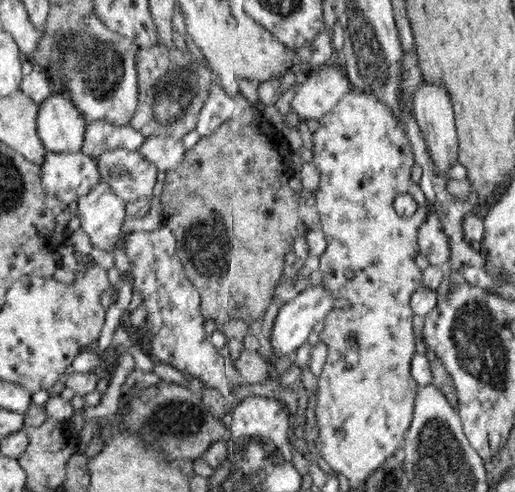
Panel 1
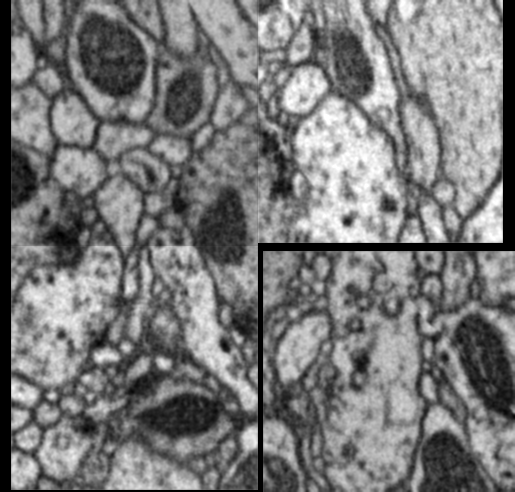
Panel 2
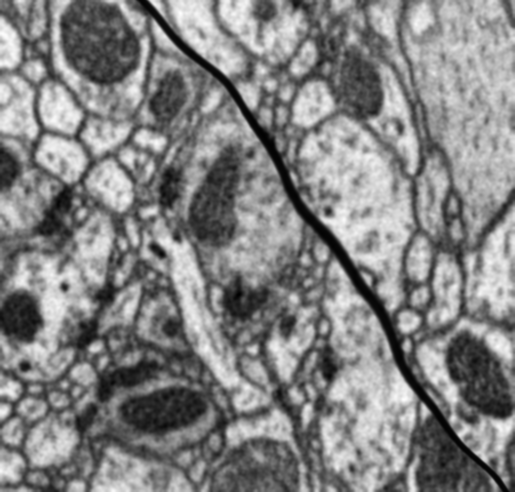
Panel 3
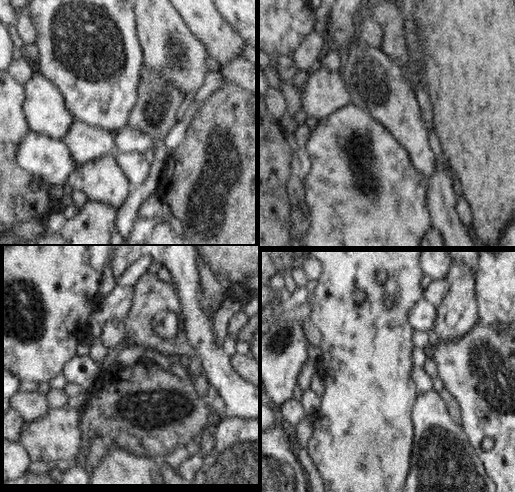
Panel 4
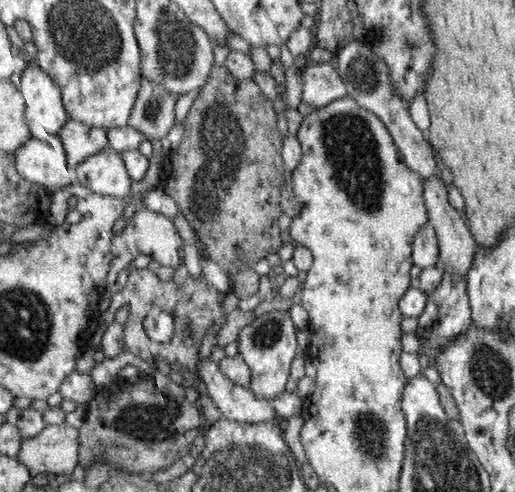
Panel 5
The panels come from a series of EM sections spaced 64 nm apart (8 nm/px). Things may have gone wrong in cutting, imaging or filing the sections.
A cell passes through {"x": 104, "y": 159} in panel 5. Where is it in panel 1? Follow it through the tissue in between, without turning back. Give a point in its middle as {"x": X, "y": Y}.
{"x": 101, "y": 212}

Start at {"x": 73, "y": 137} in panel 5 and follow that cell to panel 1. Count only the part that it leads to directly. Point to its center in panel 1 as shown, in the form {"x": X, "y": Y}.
{"x": 101, "y": 135}

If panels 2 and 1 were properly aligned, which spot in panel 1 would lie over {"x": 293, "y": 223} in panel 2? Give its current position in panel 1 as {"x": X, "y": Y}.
{"x": 301, "y": 211}

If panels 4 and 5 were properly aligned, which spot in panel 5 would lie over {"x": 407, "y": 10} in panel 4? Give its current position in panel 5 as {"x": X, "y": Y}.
{"x": 401, "y": 3}

